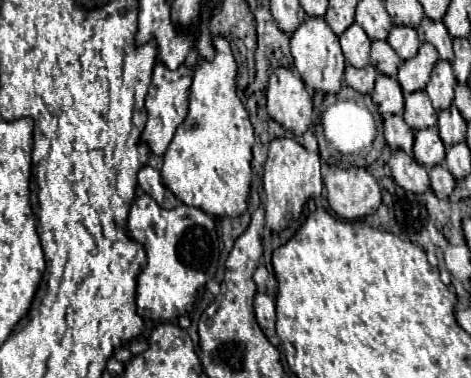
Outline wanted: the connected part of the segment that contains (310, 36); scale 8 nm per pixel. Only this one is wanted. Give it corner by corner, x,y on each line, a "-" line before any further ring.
307,18
297,32
291,36
291,54
293,66
301,74
301,80
307,88
325,94
337,94
341,90
341,80
345,72
345,60
339,46
339,38
333,34
329,24
323,18

